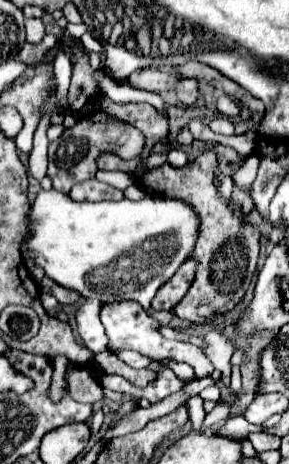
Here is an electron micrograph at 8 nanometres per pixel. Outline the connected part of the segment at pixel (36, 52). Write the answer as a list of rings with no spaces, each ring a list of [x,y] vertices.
[[[44,35],[42,43],[38,43],[38,45],[30,45],[30,43],[26,43],[26,45],[22,47],[20,55],[18,55],[18,61],[26,63],[26,65],[38,63],[40,59],[44,59],[44,53],[56,43],[56,39],[58,39],[58,37],[54,37],[54,35]]]

